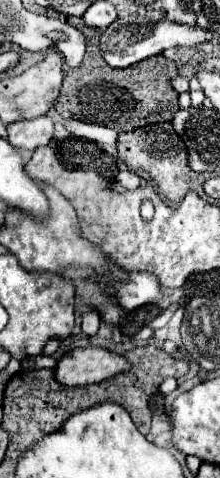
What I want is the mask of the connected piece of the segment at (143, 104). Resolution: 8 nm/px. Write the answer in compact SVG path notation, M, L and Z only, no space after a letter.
M79 24L79 28L87 36L87 54L77 68L69 68L69 66L63 68L65 72L63 88L55 102L55 110L63 118L101 124L125 132L155 122L169 122L175 116L175 112L179 110L177 104L179 94L175 92L171 82L179 72L173 60L165 56L155 56L131 68L113 70L103 62L99 52L93 54L93 28L87 28L85 24Z

